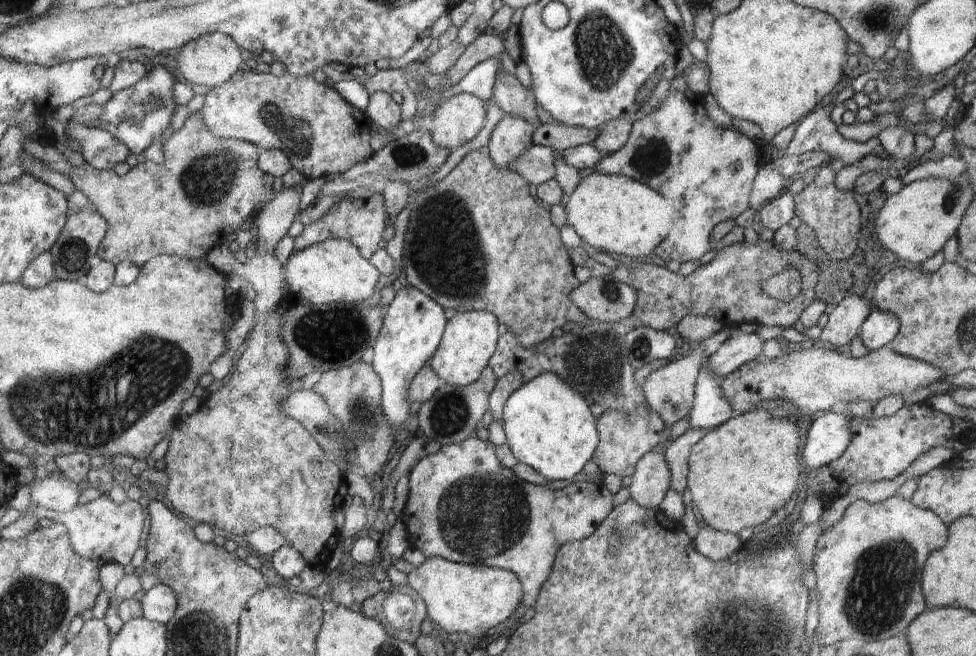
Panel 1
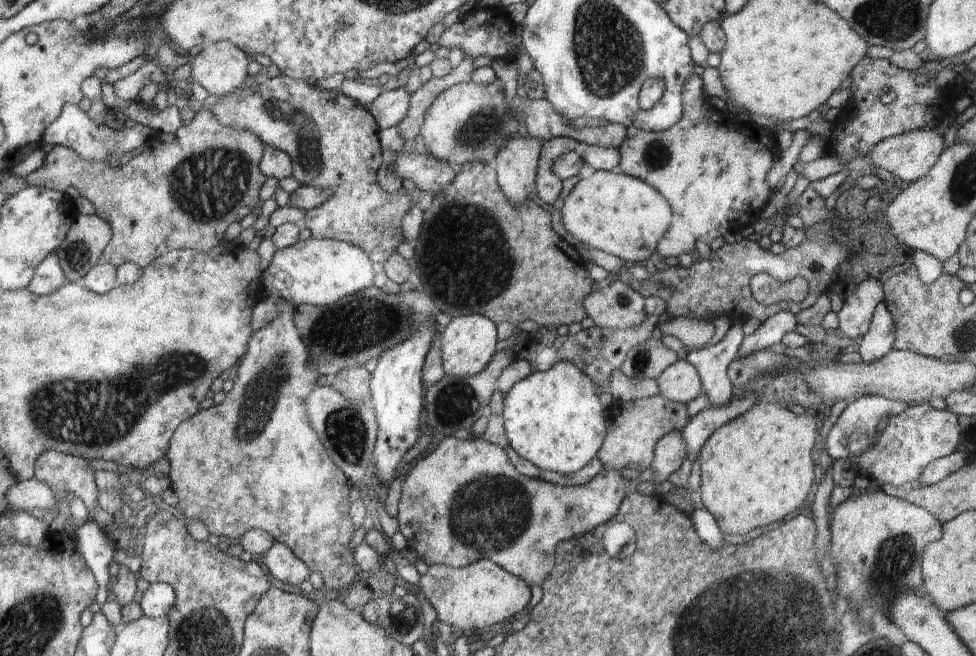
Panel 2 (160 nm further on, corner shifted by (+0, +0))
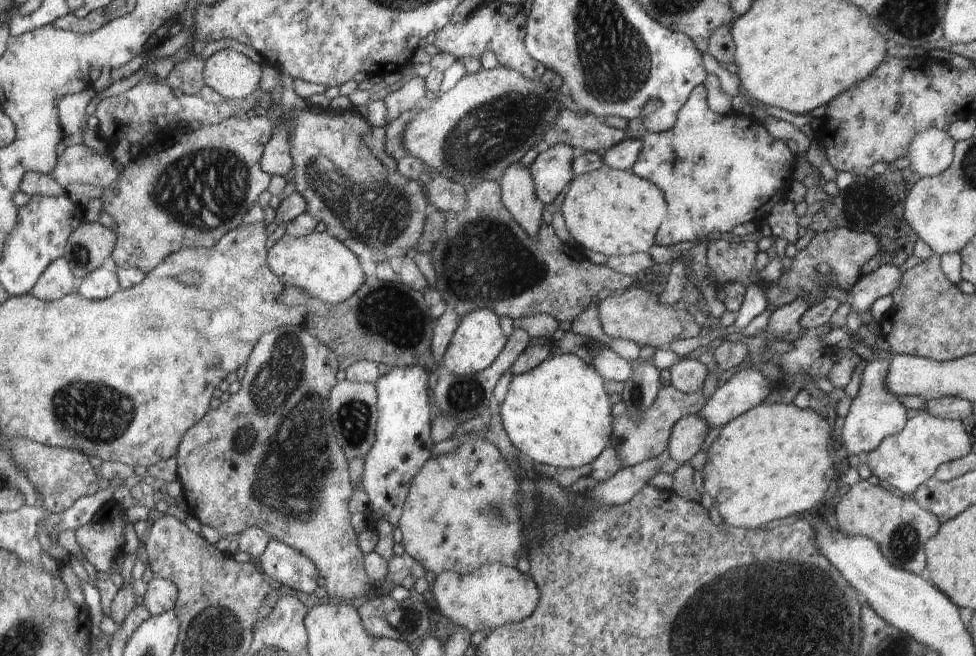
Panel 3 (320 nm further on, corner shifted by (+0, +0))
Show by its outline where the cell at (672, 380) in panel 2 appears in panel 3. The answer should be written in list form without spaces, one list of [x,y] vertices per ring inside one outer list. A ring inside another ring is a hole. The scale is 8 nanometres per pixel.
[[[682,356],[670,371],[671,383],[683,393],[693,393],[702,389],[707,375],[706,365],[688,356]]]

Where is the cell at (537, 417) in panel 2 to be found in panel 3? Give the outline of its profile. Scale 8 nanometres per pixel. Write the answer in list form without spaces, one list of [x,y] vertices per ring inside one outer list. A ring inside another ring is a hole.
[[[555,354],[542,361],[536,368],[513,376],[506,397],[500,406],[504,430],[519,452],[530,462],[553,467],[576,467],[590,465],[604,452],[611,440],[612,414],[610,400],[604,392],[604,382],[592,364],[577,354]]]

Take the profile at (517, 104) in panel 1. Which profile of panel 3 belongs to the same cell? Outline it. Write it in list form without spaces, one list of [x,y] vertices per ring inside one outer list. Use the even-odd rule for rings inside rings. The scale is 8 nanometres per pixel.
[[[562,109],[554,126],[543,136],[548,146],[560,143],[570,145],[576,151],[603,153],[626,138],[622,129],[610,127],[592,113],[574,113]]]

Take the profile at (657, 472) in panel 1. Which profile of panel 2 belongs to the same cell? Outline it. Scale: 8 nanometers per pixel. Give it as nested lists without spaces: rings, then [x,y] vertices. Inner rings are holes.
[[[681,431],[664,433],[655,446],[655,455],[650,468],[655,472],[654,483],[668,480],[687,458],[687,446]]]

